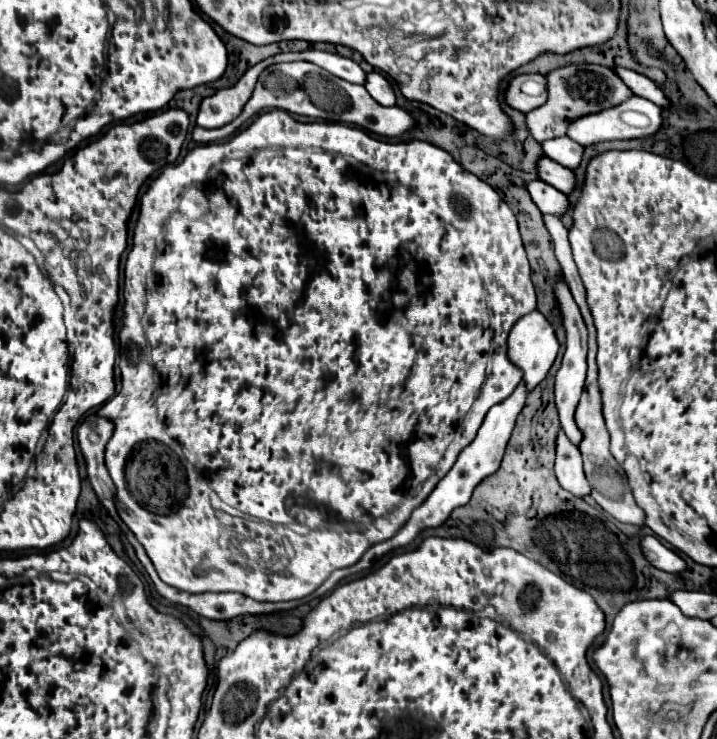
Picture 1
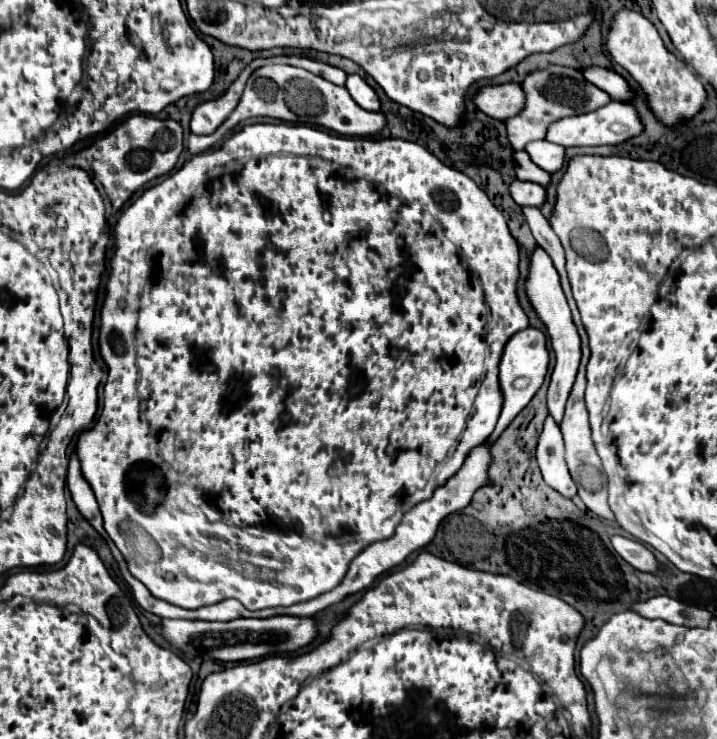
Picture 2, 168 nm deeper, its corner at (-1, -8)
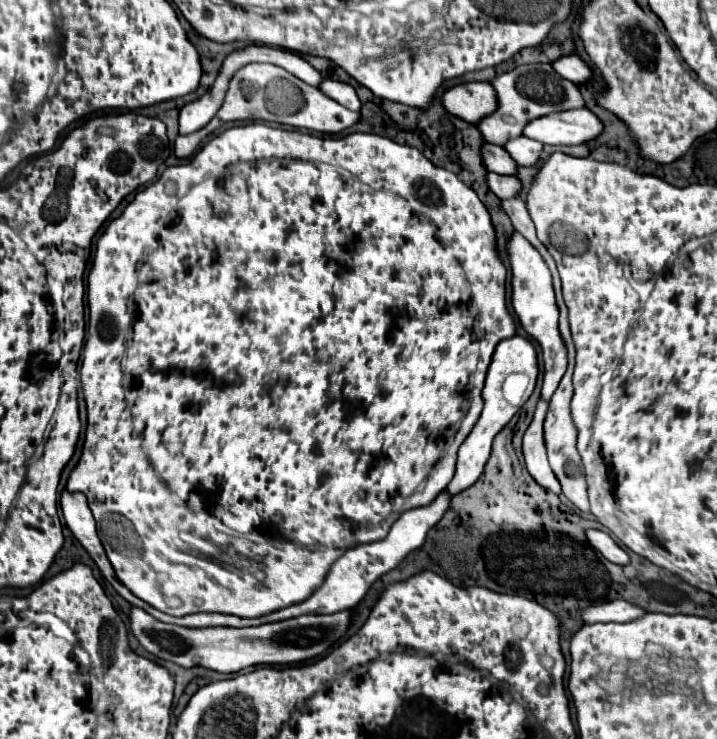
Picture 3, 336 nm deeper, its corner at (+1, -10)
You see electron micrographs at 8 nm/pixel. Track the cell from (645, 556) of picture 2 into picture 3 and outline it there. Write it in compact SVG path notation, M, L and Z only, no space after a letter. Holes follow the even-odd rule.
M587 530L585 536L587 536L589 544L591 544L595 550L599 550L609 562L613 562L613 564L627 564L627 562L629 562L627 552L625 552L623 548L619 548L609 534L605 534L605 532L601 532L601 530Z

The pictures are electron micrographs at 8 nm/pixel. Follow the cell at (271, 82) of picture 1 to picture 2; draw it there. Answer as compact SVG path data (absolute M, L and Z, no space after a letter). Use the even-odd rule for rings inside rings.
M263 66L263 68L259 68L251 74L251 78L247 80L247 86L245 86L245 92L241 96L239 106L223 122L223 126L217 132L213 132L209 136L197 136L197 134L189 136L189 140L187 140L189 152L191 154L201 154L201 152L211 150L213 146L221 144L223 138L239 122L243 122L247 118L255 118L255 116L277 118L277 120L285 120L285 122L293 122L293 124L319 124L319 126L323 126L327 130L333 130L337 134L343 134L343 136L363 136L363 138L377 136L387 124L387 120L381 112L367 112L359 104L355 104L355 100L347 92L347 88L335 86L335 84L323 80L321 76L315 76L315 74L311 74L303 68Z

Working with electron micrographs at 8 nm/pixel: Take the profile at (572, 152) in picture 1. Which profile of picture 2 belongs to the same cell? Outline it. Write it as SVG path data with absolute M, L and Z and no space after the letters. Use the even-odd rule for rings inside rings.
M547 140L531 142L531 144L527 144L525 150L529 152L531 160L547 172L557 172L565 164L565 148L557 146L557 144L551 144Z

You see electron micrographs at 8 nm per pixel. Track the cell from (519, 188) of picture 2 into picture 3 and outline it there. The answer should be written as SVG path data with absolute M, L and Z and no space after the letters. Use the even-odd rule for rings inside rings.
M487 172L485 180L487 180L489 190L501 200L515 198L519 194L519 188L521 188L521 184L519 184L519 180L515 176L501 176L501 174Z

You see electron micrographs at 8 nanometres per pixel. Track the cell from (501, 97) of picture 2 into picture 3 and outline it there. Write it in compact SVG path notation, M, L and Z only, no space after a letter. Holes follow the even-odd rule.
M487 82L455 84L443 92L441 102L449 114L471 124L477 124L497 108L497 96Z

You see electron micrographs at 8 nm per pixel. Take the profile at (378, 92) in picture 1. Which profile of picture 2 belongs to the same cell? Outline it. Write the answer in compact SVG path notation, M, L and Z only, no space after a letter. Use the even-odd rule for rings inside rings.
M349 74L347 76L347 90L349 94L353 96L353 100L365 108L365 110L381 110L381 104L379 104L379 96L377 92L357 74Z

